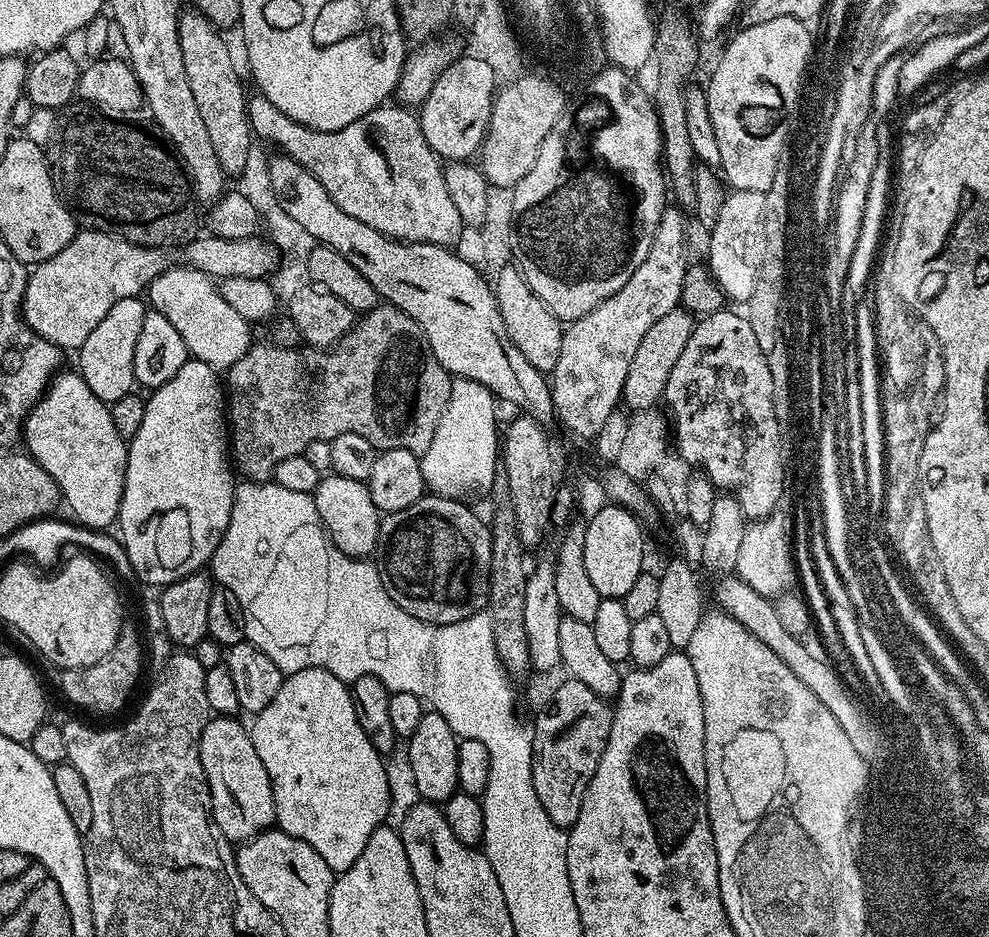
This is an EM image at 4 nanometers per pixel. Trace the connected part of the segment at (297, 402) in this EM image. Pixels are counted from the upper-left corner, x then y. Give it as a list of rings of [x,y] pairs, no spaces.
[[[387,302],[377,303],[376,307],[363,313],[349,332],[341,338],[340,343],[331,350],[321,350],[311,346],[279,348],[277,344],[271,342],[253,343],[248,352],[242,354],[226,372],[226,420],[230,425],[230,452],[234,457],[235,471],[248,482],[271,481],[272,472],[278,466],[278,462],[282,462],[282,458],[302,456],[306,446],[310,446],[310,442],[332,441],[334,438],[338,438],[338,434],[362,434],[362,438],[366,438],[366,442],[370,442],[377,450],[401,448],[423,454],[434,438],[434,430],[438,426],[438,418],[442,418],[442,414],[446,410],[446,402],[450,402],[452,382],[453,377],[440,365],[438,358],[434,358],[418,322],[414,322],[414,318],[410,318],[410,314],[398,310],[393,304]]]

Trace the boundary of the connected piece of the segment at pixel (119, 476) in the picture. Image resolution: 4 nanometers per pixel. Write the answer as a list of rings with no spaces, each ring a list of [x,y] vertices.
[[[61,371],[49,384],[43,398],[28,411],[28,417],[24,419],[22,444],[27,454],[38,461],[46,473],[53,476],[60,488],[63,503],[72,507],[73,514],[77,516],[73,517],[83,527],[108,530],[111,529],[111,524],[113,527],[117,523],[128,469],[128,444],[114,426],[111,407],[103,404],[98,394],[94,394],[94,390],[86,386],[79,371]]]

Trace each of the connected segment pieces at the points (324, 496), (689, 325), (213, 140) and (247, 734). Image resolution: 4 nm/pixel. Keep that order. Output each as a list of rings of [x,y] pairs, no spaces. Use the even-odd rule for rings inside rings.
[[[328,474],[321,479],[314,493],[316,516],[321,520],[324,532],[342,550],[342,554],[357,558],[368,558],[376,551],[378,530],[382,513],[374,506],[374,498],[370,498],[367,483],[354,478]]]
[[[677,306],[670,310],[670,314],[658,318],[650,330],[646,330],[646,338],[642,338],[637,352],[634,354],[634,362],[630,362],[630,370],[626,374],[622,404],[625,409],[633,413],[655,409],[661,403],[664,387],[668,381],[670,370],[674,370],[674,362],[686,350],[686,342],[690,342],[690,334],[696,329],[698,320],[683,306]]]
[[[195,10],[181,11],[178,38],[182,46],[186,78],[190,81],[194,102],[198,102],[198,114],[202,114],[206,134],[210,134],[210,146],[214,146],[214,154],[218,156],[222,170],[232,174],[247,166],[254,133],[252,125],[248,123],[249,97],[244,96],[240,72],[232,61],[232,52],[227,42],[220,36],[223,35],[202,13]]]
[[[213,715],[206,722],[200,739],[200,761],[208,779],[208,793],[212,799],[212,823],[215,824],[217,833],[229,842],[250,840],[260,832],[269,831],[276,824],[270,774],[266,774],[266,766],[262,766],[262,758],[258,758],[258,750],[254,750],[251,731],[245,725],[243,728],[238,721],[239,719],[230,716]]]

